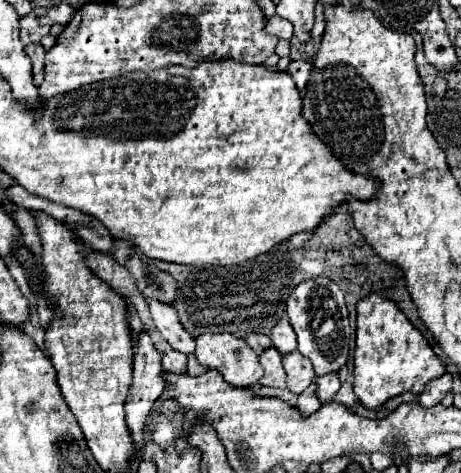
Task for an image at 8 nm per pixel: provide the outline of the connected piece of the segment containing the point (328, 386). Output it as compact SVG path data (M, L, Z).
M327 374L327 376L321 376L317 378L317 398L325 404L325 402L331 402L333 396L337 394L337 390L341 388L341 382L339 382L339 376L337 374Z

